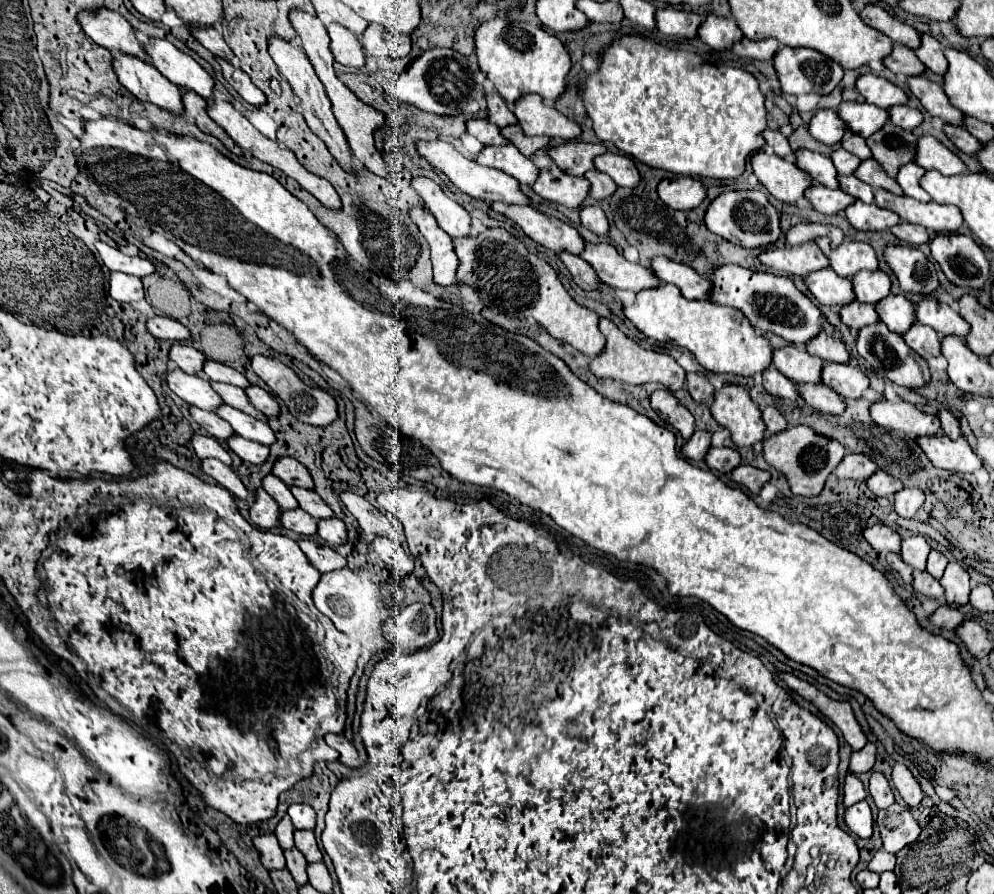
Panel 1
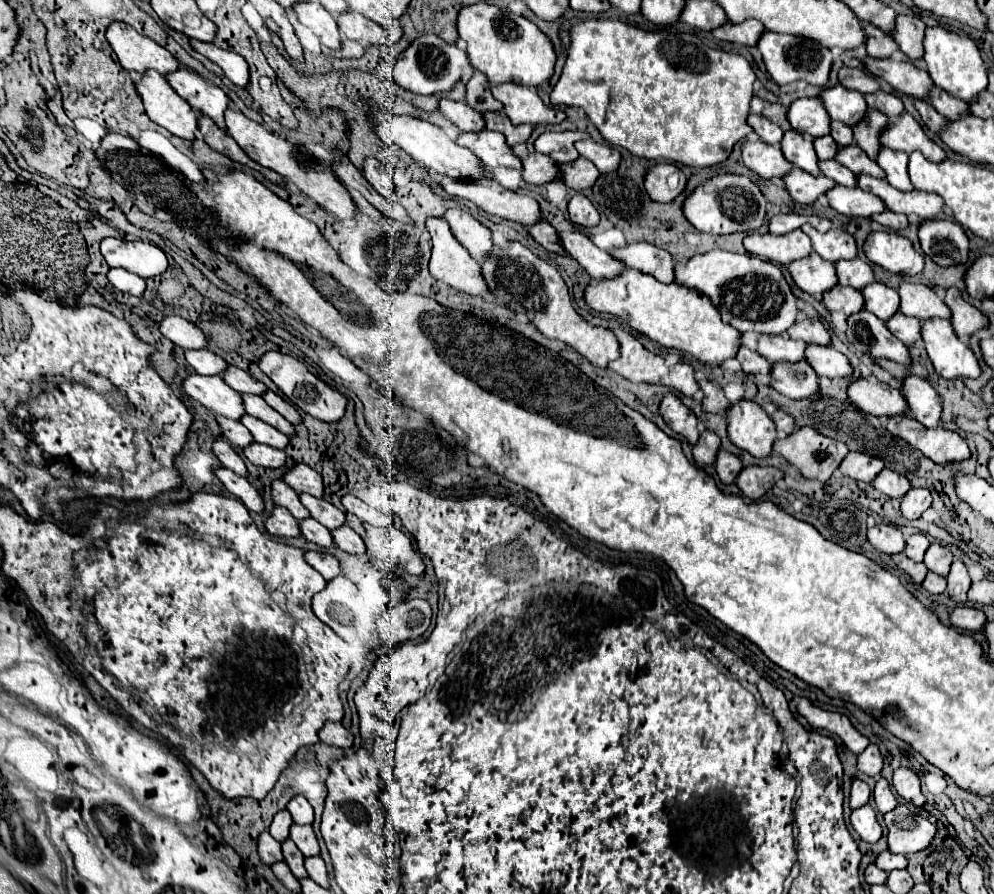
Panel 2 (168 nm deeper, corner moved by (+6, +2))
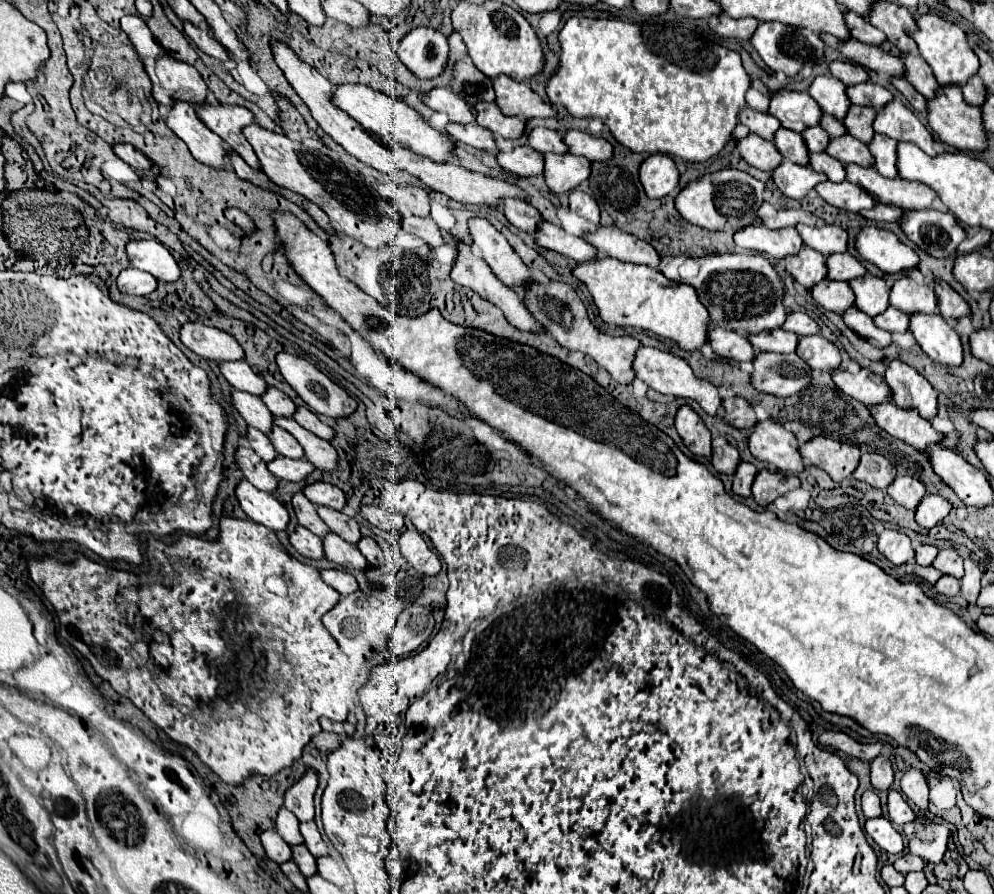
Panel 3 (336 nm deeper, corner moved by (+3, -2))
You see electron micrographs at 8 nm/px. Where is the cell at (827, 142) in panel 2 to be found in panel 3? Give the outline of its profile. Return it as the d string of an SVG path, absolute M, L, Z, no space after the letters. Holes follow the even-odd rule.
M809 127L807 131L803 131L803 139L809 147L811 153L823 153L831 141L831 137L827 135L827 131L823 127Z

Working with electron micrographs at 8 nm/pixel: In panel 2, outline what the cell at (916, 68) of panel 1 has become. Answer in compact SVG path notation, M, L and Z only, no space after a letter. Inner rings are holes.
M866 25L864 35L866 35L866 51L870 57L888 59L894 51L898 51L898 45L894 43L894 39L888 33L878 31L878 27Z

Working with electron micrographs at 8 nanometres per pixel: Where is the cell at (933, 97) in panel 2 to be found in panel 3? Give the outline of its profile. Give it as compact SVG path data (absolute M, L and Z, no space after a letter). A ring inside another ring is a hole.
M907 53L903 55L905 59L905 79L921 93L925 95L927 99L933 99L933 95L937 95L937 89L939 89L939 83L931 71L931 67L919 57L919 55L913 55L913 53Z

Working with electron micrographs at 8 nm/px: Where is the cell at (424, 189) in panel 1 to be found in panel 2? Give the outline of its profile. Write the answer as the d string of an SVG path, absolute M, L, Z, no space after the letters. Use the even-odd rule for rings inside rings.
M454 207L446 211L444 219L450 223L450 229L456 239L468 249L468 253L478 263L482 263L494 251L496 245L492 241L492 231L484 227L478 219L474 219L470 213Z

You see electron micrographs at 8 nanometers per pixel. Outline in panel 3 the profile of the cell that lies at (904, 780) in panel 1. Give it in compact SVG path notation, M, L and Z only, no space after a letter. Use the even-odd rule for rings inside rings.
M909 771L901 777L901 791L913 801L921 811L927 811L929 801L929 787L925 775L921 771Z

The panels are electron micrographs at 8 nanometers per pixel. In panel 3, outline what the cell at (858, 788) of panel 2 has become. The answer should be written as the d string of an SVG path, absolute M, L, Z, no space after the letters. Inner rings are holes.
M865 791L861 797L861 809L865 813L865 817L879 817L881 815L881 805L879 805L879 797L875 795L875 791Z

